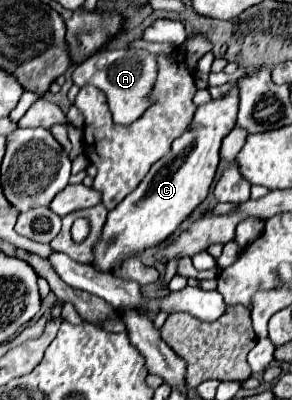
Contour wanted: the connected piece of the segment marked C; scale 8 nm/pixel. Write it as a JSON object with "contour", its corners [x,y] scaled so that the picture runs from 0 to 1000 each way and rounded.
{"contour":[[[808,213],[767,248],[733,248],[678,268],[644,333],[610,343],[589,358],[582,383],[527,408],[479,463],[370,533],[356,593],[342,593],[342,613],[329,613],[329,653],[315,653],[329,673],[370,683],[397,668],[411,643],[438,643],[438,633],[493,633],[500,623],[562,608],[610,573],[610,563],[705,498],[740,418],[753,408],[747,373],[760,343],[795,328],[808,308],[808,278]]]}

